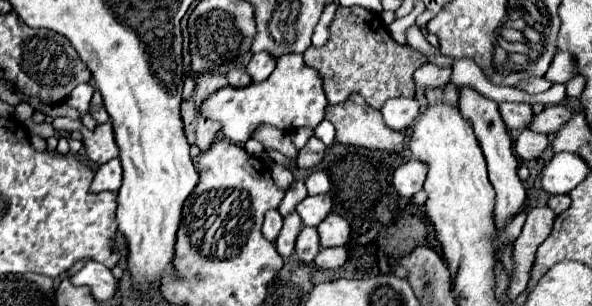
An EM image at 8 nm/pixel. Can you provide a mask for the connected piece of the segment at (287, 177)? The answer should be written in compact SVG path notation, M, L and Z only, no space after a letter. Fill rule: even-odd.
M274 164L274 166L270 168L270 172L272 172L272 178L274 178L276 186L280 186L282 190L288 190L288 188L292 186L292 182L296 180L296 178L294 178L294 174L292 174L290 170L282 168L280 164Z

